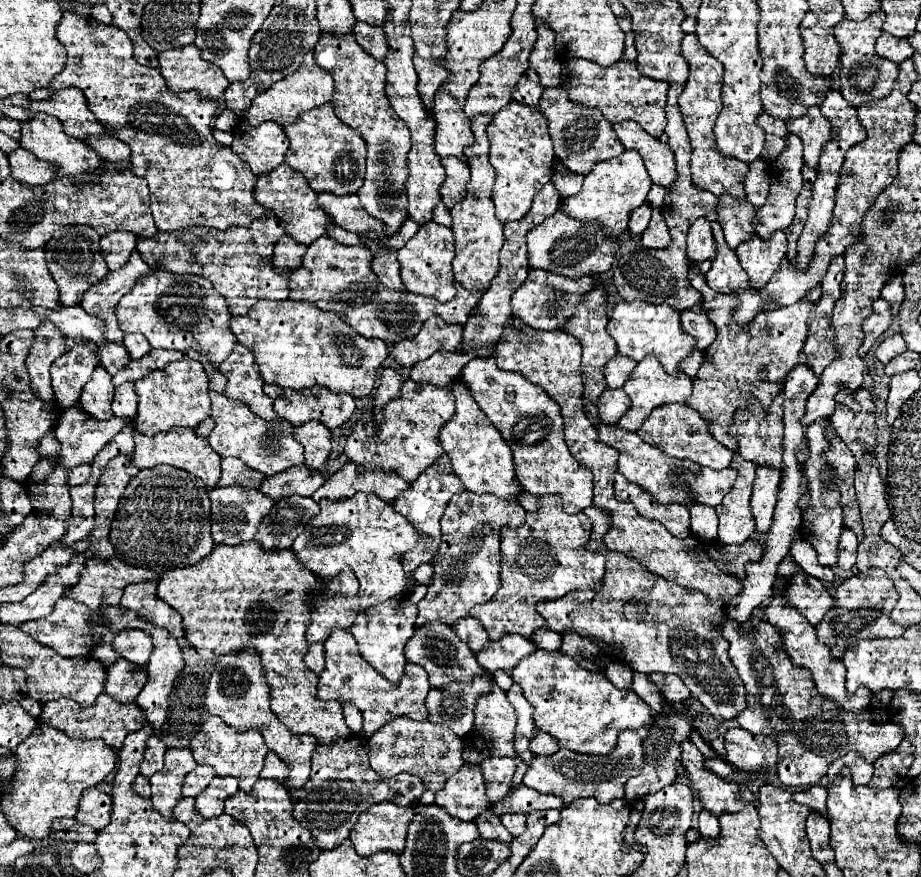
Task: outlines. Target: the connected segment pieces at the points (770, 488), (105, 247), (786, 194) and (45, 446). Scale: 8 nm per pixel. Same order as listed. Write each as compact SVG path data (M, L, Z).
M769 467L757 469L753 495L751 495L751 511L755 517L757 533L767 533L773 523L773 509L779 493L779 479L781 479L779 471L773 471Z
M113 231L105 237L101 237L101 255L103 255L109 271L121 269L129 261L129 255L133 253L135 243L137 243L137 237L129 235L127 231L119 231L119 233Z
M787 135L787 149L779 155L779 159L773 163L773 171L771 171L771 189L767 195L767 201L763 207L755 209L755 233L761 239L767 239L769 235L773 235L773 231L777 229L785 229L789 227L789 223L793 221L795 215L795 199L801 191L803 179L801 179L801 167L803 167L803 143L799 137L795 135Z
M49 431L45 439L41 439L41 459L47 455L57 455L57 441L55 441L55 431Z

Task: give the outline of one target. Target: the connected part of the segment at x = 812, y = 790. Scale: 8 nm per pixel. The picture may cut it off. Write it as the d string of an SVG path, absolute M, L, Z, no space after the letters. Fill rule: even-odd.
M815 785L809 787L805 791L797 791L793 793L793 799L801 805L807 805L813 811L821 811L825 813L825 801L827 801L827 789L823 785Z

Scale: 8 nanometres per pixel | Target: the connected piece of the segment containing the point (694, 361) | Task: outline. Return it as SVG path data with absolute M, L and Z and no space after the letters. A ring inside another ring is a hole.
M693 351L693 353L691 353L691 357L687 357L687 359L683 359L683 361L681 361L679 371L683 371L685 375L689 375L689 377L693 379L693 377L697 375L697 371L699 371L701 363L703 363L703 353L701 353L701 351Z

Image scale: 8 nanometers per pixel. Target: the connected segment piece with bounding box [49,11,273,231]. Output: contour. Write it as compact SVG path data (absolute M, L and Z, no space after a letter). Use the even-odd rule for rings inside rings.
M65 11L61 23L57 25L57 39L67 51L67 63L65 69L51 79L49 89L59 91L65 89L65 85L79 87L85 93L87 105L97 121L107 127L113 137L131 147L133 173L147 179L149 183L151 213L157 229L177 231L189 225L205 225L225 231L233 225L249 225L253 219L273 215L253 199L257 177L253 171L249 171L249 165L241 161L229 147L223 147L213 139L211 119L218 108L217 100L201 98L197 91L185 91L179 95L171 93L165 87L165 79L161 77L159 69L139 65L133 59L133 43L125 31L113 25L101 25L93 17L79 17L71 11Z

